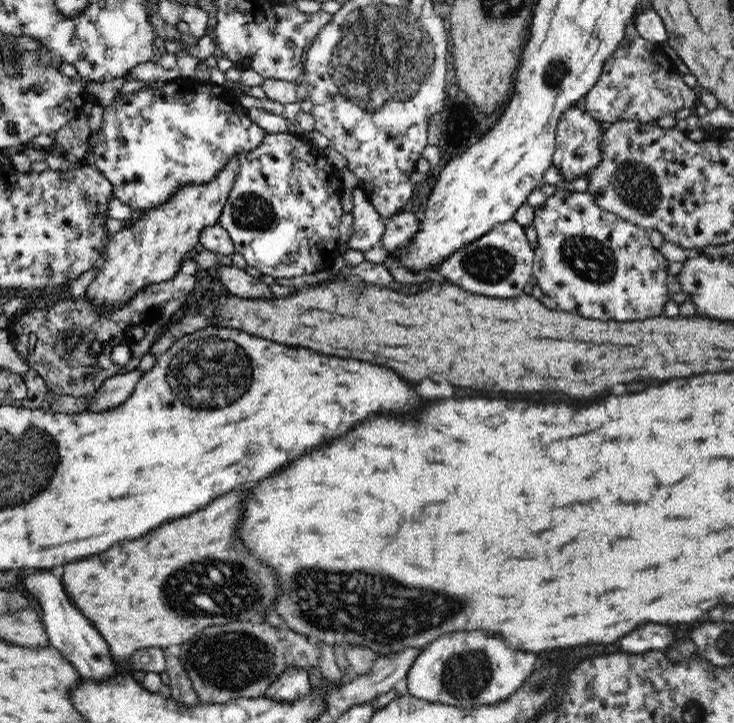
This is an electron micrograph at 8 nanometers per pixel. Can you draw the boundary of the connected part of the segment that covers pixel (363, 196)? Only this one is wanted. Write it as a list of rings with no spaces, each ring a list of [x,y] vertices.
[[[364,189],[352,190],[353,233],[349,238],[348,248],[362,251],[381,245],[385,230],[385,219],[374,209]]]

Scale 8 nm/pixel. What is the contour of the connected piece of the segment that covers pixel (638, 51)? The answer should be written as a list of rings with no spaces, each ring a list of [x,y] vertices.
[[[632,17],[627,22],[620,46],[605,60],[600,78],[584,95],[584,108],[603,126],[622,120],[650,123],[656,122],[664,114],[682,109],[695,110],[699,98],[698,90],[686,85],[661,44],[640,37]]]

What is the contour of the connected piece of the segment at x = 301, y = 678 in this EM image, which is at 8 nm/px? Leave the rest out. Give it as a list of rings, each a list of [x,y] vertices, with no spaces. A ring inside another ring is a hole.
[[[288,667],[268,686],[264,697],[276,701],[295,701],[302,696],[307,696],[310,690],[308,675],[306,669]]]

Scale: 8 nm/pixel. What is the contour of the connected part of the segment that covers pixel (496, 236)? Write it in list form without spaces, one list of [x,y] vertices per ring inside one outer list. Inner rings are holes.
[[[514,219],[498,224],[490,232],[454,252],[438,272],[464,290],[488,297],[509,299],[524,292],[524,286],[533,275],[534,249],[524,233],[524,227]]]

